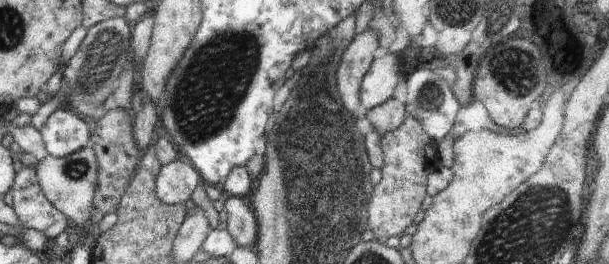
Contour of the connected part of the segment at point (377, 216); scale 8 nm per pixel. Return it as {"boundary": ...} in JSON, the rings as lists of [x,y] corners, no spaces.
{"boundary":[[[407,115],[398,129],[382,135],[380,144],[384,159],[384,166],[381,168],[382,179],[374,185],[366,211],[367,228],[371,229],[379,243],[383,244],[390,237],[404,235],[427,196],[428,175],[443,166],[436,142],[428,137],[422,125],[410,115]]]}

